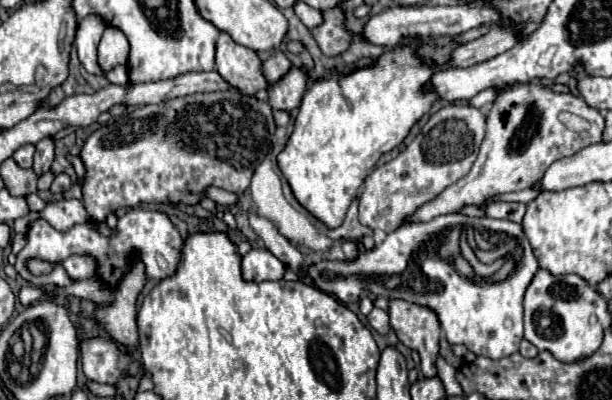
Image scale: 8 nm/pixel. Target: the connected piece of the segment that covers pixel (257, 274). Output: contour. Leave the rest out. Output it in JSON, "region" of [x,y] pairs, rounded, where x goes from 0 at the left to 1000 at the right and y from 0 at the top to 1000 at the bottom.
{"region":[[[410,623],[397,643],[397,693],[404,703],[456,703],[466,688],[466,663],[436,623]]]}

